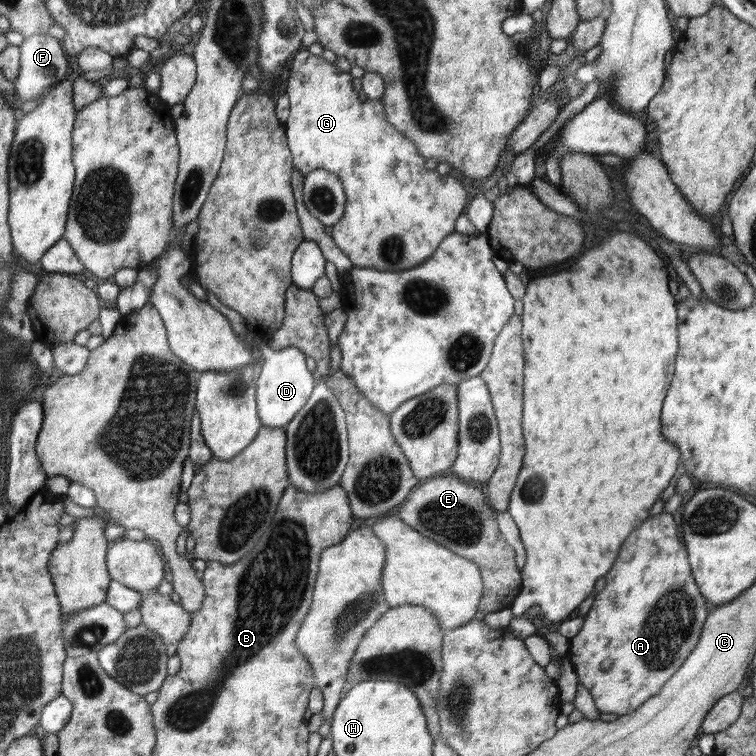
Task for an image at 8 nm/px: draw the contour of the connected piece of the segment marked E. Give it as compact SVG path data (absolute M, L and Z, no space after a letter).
M445 474L434 477L432 480L420 482L400 505L400 510L394 512L400 520L403 520L410 528L420 534L446 546L448 550L470 559L480 569L483 580L482 596L478 605L480 612L496 612L508 608L519 593L522 584L521 571L515 563L516 553L512 546L500 533L496 522L496 512L487 502L485 494L479 484L466 482L458 477L450 477Z

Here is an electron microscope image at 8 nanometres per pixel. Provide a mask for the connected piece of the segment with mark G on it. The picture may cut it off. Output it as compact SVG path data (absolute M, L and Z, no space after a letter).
M302 48L294 55L292 64L290 64L290 72L288 72L288 80L286 80L286 96L290 100L290 115L284 123L293 169L296 169L298 173L302 173L302 176L308 175L312 170L323 169L334 174L340 180L346 195L346 205L344 215L332 226L331 237L338 246L340 253L346 254L352 261L353 266L360 268L372 267L376 270L392 273L398 270L411 269L412 266L416 267L422 264L440 246L446 236L455 232L456 219L463 214L464 208L467 208L466 202L468 200L466 198L468 198L468 192L456 178L452 178L448 174L441 176L436 170L430 171L424 168L425 160L418 153L414 143L387 121L382 101L366 99L365 102L362 102L362 100L359 100L357 92L352 87L352 80L353 76L350 73L339 71L335 64L326 61L320 55L309 53L306 48Z

